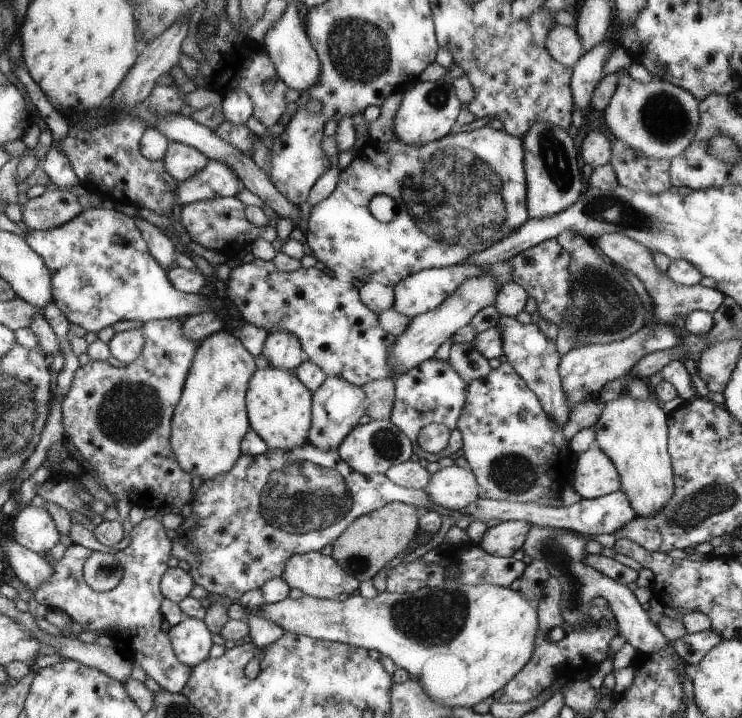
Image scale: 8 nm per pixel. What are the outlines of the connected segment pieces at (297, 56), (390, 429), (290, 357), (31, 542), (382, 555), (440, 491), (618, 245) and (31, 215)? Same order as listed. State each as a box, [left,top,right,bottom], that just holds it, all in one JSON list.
[[264,3,322,91],[338,419,413,474],[262,332,309,372],[11,505,60,553],[332,501,421,582],[423,464,480,511],[592,233,726,326],[23,189,83,231]]

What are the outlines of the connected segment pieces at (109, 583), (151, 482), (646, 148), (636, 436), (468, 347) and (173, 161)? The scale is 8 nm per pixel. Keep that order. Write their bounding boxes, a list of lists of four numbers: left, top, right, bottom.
[[84,551,124,593],[62,318,201,510],[603,73,701,159],[593,392,676,518],[450,343,490,383],[163,141,209,183]]

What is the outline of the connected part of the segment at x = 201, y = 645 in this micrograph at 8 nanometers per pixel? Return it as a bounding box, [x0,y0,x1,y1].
[167,616,214,668]

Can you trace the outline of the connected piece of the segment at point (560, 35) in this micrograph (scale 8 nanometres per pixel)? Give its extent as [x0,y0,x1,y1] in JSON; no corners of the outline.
[546,25,584,67]

